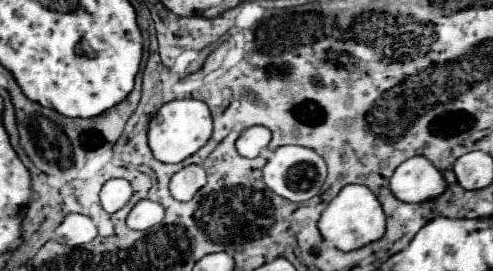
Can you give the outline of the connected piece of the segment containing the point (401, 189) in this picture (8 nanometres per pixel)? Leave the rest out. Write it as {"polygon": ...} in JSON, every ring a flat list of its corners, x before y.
{"polygon":[[424,157,404,161,390,179,390,191,404,203,436,199,446,187,442,173]]}

